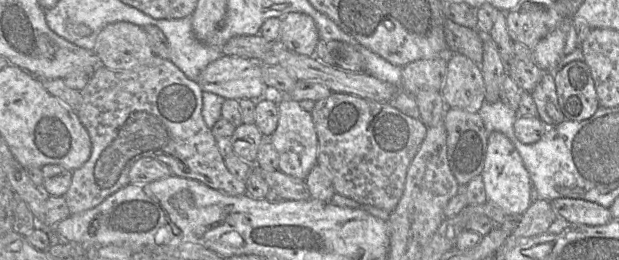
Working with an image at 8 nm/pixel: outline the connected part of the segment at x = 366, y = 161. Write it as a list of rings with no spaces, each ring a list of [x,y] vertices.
[[[332,92],[311,111],[318,138],[317,164],[330,177],[335,193],[391,213],[402,197],[407,170],[428,127],[390,102]]]

